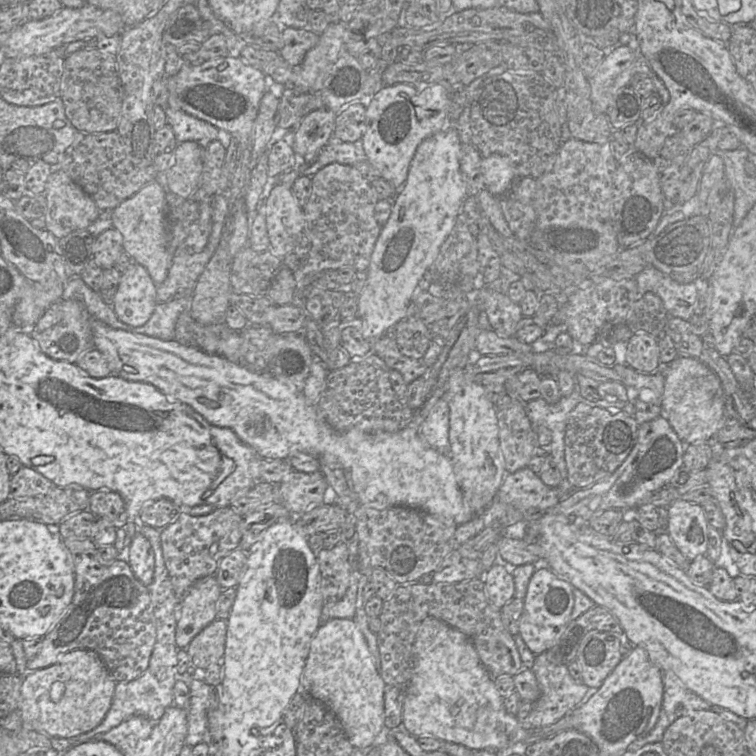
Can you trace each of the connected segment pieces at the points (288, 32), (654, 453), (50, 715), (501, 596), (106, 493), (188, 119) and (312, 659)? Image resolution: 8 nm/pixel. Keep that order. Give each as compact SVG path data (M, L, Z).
M285 27L282 29L282 47L278 53L292 67L297 67L303 61L305 54L313 48L319 39L319 34L310 29Z
M664 415L639 426L635 446L623 464L610 476L585 488L575 488L553 507L558 515L574 514L588 522L594 513L609 509L632 510L637 503L668 485L683 465L686 444L681 441Z
M88 649L72 650L70 652L65 653L63 656L61 656L55 664L48 666L46 668L35 670L35 671L27 671L26 674L22 675L22 684L21 684L20 701L19 701L18 710L21 713L23 723L29 723L29 722L41 723L43 730L50 737L59 737L59 738L77 737L83 733L86 733L94 729L104 719L112 703L115 685L116 685L116 681L111 676L111 674L105 667L102 659L95 651L88 650Z
M496 562L483 576L490 601L499 609L515 597L514 576L503 562Z
M100 489L91 492L88 510L97 518L111 522L116 529L128 521L126 503L116 491Z
M165 108L167 124L171 126L178 143L195 141L202 148L218 140L219 129L211 123L182 110Z
M333 618L319 626L310 643L300 685L308 697L321 702L337 716L354 748L367 750L391 739L390 730L385 727L385 682L354 619Z

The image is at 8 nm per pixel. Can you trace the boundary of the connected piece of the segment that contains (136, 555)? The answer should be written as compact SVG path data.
M139 532L131 540L127 563L135 577L144 586L149 586L154 575L154 553L148 539Z

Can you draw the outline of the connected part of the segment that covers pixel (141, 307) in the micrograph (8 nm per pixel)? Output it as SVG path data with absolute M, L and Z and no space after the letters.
M134 263L122 273L112 302L117 318L132 327L143 326L157 303L156 283L144 266Z

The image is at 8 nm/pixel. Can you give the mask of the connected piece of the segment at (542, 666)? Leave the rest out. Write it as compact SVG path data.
M542 653L536 656L532 670L537 678L541 696L534 703L529 716L521 721L525 730L550 726L583 703L589 687L582 680L573 678L567 665L553 664L547 659L546 653Z

